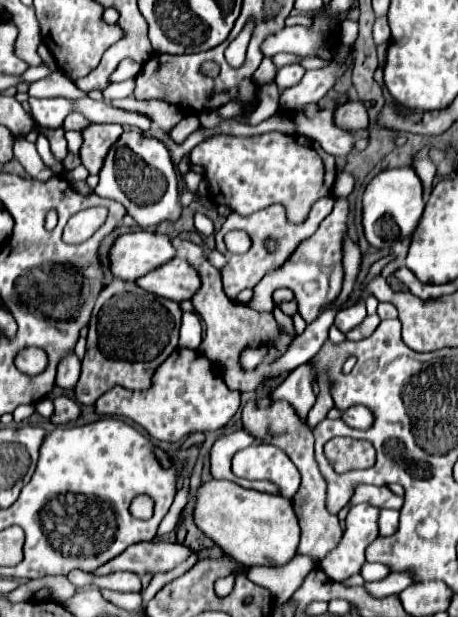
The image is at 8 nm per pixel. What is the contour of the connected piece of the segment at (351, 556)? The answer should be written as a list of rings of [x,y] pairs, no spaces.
[[[355,505],[355,509],[349,509],[341,543],[319,565],[329,579],[343,581],[359,573],[365,563],[367,545],[379,535],[377,519],[379,509],[373,505]]]

